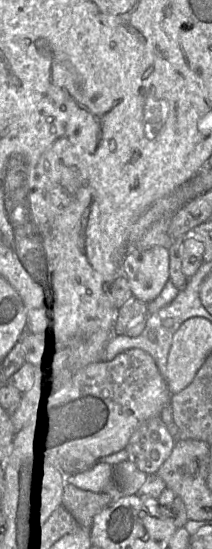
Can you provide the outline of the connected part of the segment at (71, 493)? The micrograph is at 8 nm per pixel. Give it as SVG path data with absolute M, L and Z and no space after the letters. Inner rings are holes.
M71 483L64 488L63 507L73 515L81 527L89 531L95 515L112 502L113 498L106 493L82 490Z

